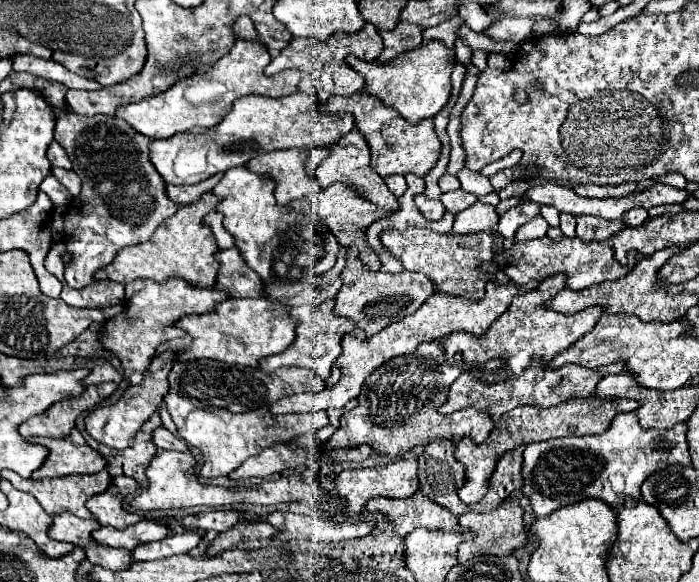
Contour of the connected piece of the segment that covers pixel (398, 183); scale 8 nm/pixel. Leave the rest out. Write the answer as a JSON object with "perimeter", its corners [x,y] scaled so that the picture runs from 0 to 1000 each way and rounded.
{"perimeter":[[[561,301],[561,304],[552,311],[552,318],[555,318],[558,328],[564,328],[567,338],[575,338],[575,332],[578,332],[578,325],[581,325],[581,311],[578,311],[578,304],[572,304],[572,301]]]}

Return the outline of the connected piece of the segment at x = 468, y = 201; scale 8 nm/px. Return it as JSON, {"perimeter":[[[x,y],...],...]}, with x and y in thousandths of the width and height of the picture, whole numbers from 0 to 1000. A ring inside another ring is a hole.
{"perimeter":[[[652,325],[652,328],[644,328],[644,332],[632,332],[632,335],[629,335],[629,345],[635,349],[635,356],[638,356],[641,363],[647,363],[647,366],[652,369],[652,366],[658,366],[661,359],[672,356],[675,349],[681,349],[684,338],[667,332],[667,328],[661,328],[661,325]]]}

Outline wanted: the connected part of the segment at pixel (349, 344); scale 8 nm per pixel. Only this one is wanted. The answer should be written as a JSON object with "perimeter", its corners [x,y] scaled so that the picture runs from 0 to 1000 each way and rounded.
{"perimeter":[[[730,483],[724,490],[698,486],[695,490],[695,510],[684,521],[672,521],[670,514],[647,514],[644,507],[621,503],[615,514],[609,514],[609,521],[595,538],[578,545],[569,555],[555,558],[552,565],[546,565],[544,572],[538,572],[529,582],[515,586],[506,576],[492,576],[489,579],[489,607],[481,620],[481,627],[489,637],[489,648],[484,651],[484,658],[475,662],[475,665],[466,665],[458,675],[429,675],[429,679],[406,682],[386,699],[386,710],[389,713],[412,713],[412,710],[446,710],[446,706],[466,706],[472,699],[492,699],[501,686],[512,682],[518,658],[524,655],[524,648],[532,637],[538,637],[544,627],[549,627],[552,620],[558,620],[564,613],[592,607],[601,589],[632,586],[647,569],[664,569],[664,572],[672,572],[678,579],[692,576],[695,565],[704,558],[704,552],[710,545],[715,545],[730,527],[732,510],[741,507],[741,503],[744,503],[744,493],[730,486]]]}

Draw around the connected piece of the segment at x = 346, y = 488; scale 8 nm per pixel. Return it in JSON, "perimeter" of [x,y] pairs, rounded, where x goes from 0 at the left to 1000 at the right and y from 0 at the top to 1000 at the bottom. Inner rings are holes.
{"perimeter":[[[584,778],[581,789],[569,789],[567,796],[555,796],[546,802],[532,802],[532,806],[495,806],[489,809],[481,823],[481,851],[486,854],[489,868],[492,868],[492,885],[509,885],[524,861],[535,857],[535,854],[552,854],[552,857],[581,857],[587,854],[595,840],[598,840],[598,796],[595,796],[598,782],[595,778]]]}

